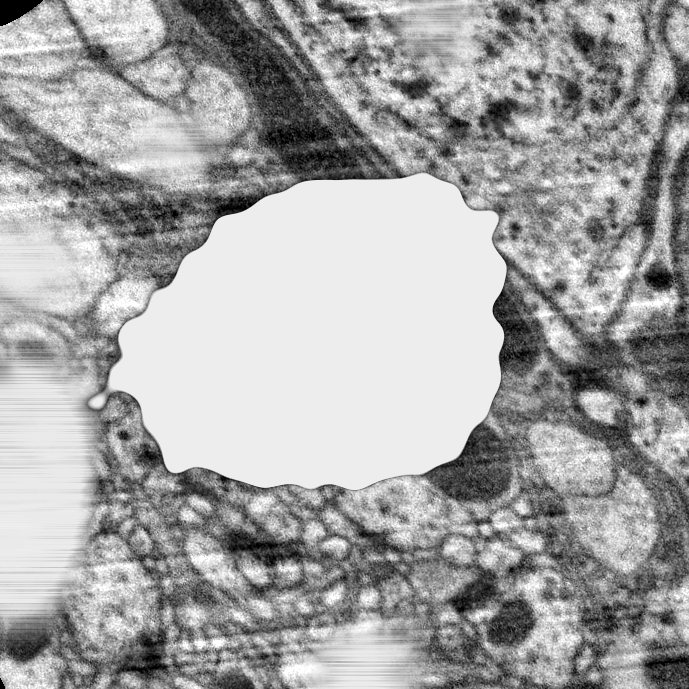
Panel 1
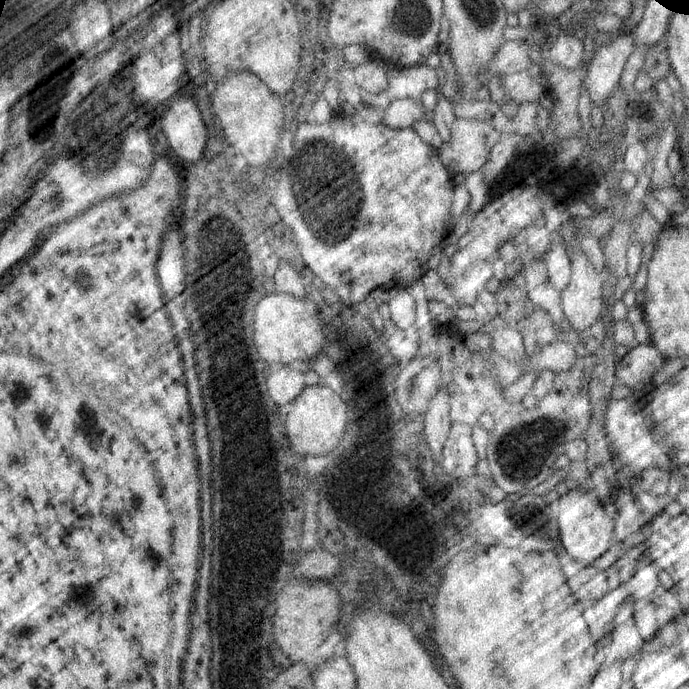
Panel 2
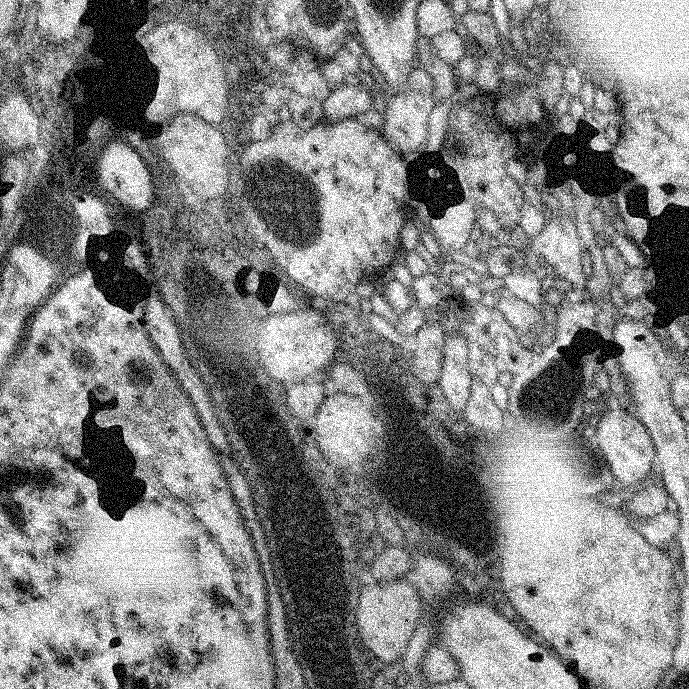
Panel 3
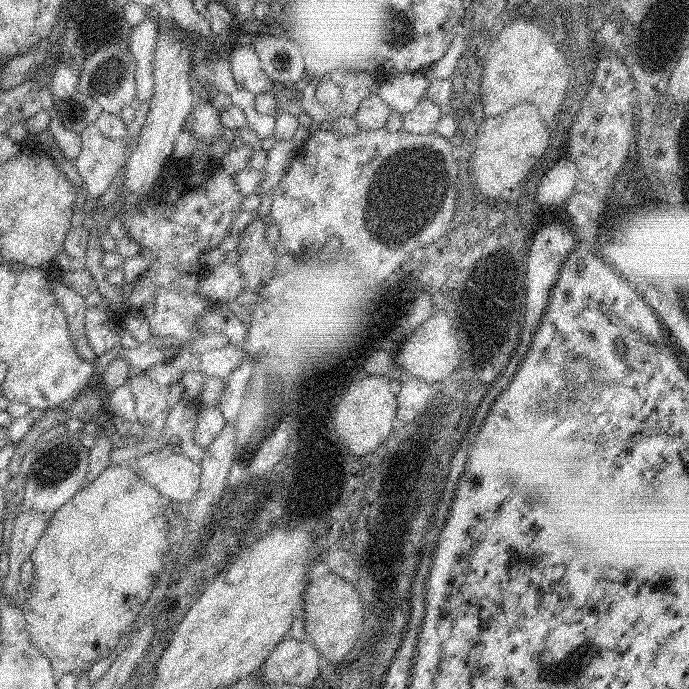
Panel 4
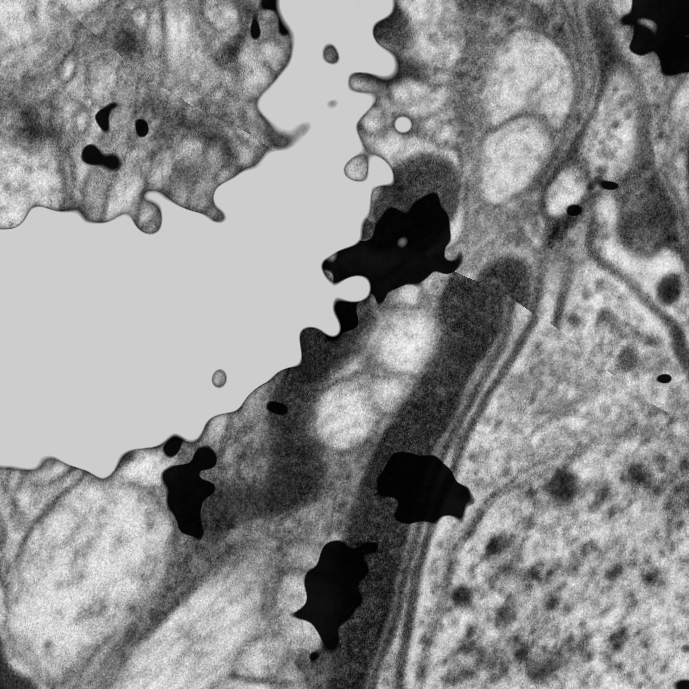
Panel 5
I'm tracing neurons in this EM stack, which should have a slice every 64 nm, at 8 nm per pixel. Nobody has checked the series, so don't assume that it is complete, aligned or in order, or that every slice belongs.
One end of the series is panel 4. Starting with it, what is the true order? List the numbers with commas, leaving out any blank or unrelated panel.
4, 1, 5, 2, 3

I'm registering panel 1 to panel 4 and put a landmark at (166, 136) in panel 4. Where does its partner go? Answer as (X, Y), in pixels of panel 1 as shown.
(265, 607)

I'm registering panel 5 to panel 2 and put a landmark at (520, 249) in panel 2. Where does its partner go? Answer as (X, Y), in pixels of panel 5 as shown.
(191, 197)

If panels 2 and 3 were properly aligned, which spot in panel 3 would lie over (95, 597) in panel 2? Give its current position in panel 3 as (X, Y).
(175, 656)

